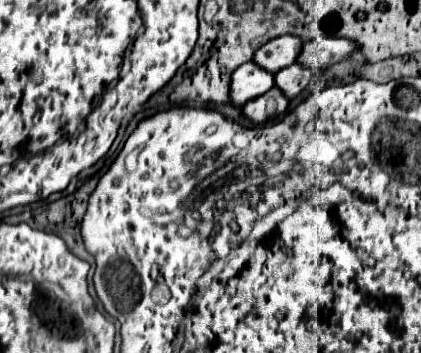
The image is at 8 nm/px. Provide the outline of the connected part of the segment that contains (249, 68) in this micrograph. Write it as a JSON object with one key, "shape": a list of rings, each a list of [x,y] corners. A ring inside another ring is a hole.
{"shape":[[[245,63],[231,77],[231,103],[245,105],[251,99],[257,99],[265,91],[275,87],[275,73],[259,67],[257,63]]]}

